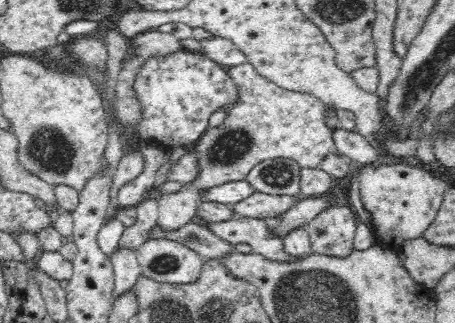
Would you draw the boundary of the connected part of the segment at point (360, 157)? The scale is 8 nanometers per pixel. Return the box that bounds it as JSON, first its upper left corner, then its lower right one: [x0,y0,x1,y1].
[333,127,381,165]

